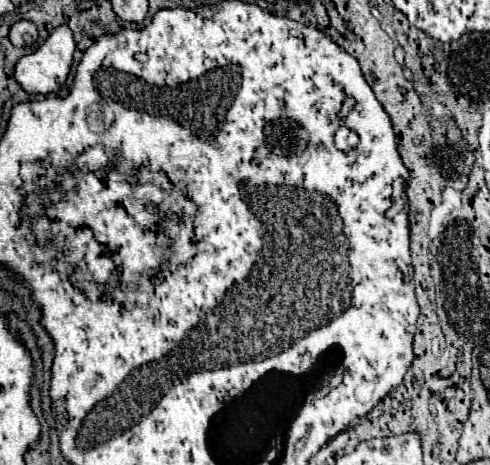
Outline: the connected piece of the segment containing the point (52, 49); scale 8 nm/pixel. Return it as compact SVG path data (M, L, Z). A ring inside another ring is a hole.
M66 24L56 26L50 36L46 38L46 42L32 54L24 54L18 62L16 62L16 80L18 84L32 94L50 94L56 92L68 78L70 66L72 66L72 54L74 54L76 42L72 36L72 30Z

